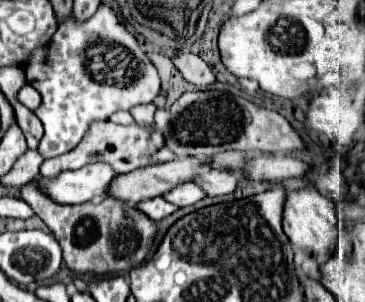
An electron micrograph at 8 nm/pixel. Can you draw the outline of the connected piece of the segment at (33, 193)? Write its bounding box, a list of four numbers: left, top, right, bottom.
[20,181,156,273]

